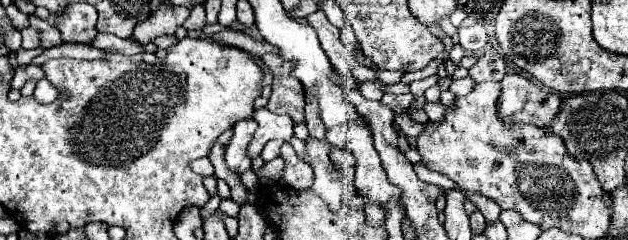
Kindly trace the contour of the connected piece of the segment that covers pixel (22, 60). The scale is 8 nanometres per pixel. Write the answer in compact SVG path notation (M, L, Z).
M21 48L16 55L17 63L19 66L27 66L32 64L32 59L35 56L42 54L43 49L36 48L32 50L25 50Z

